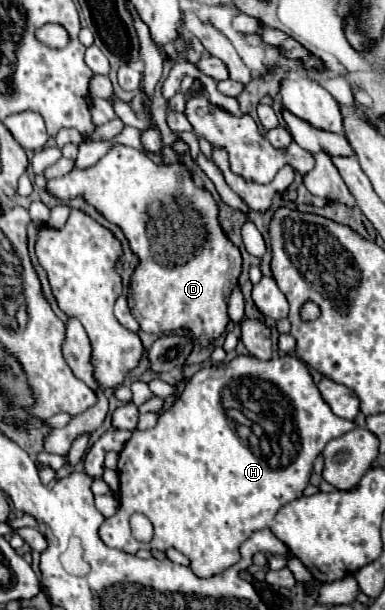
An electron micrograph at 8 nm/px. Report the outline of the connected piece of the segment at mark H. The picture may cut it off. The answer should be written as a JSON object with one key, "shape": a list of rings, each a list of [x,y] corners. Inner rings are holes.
{"shape":[[[237,356],[229,362],[223,362],[223,364],[217,364],[217,366],[209,366],[209,368],[203,368],[199,370],[185,386],[183,394],[179,396],[179,400],[161,414],[159,422],[149,428],[149,430],[133,430],[131,438],[125,442],[123,450],[119,452],[119,464],[117,464],[117,474],[119,474],[119,510],[115,512],[115,516],[107,518],[101,528],[99,528],[99,538],[109,546],[109,548],[117,548],[117,550],[123,550],[123,552],[129,552],[129,554],[135,554],[139,548],[145,548],[145,550],[159,550],[159,552],[165,552],[167,548],[175,548],[179,550],[181,554],[185,554],[189,560],[191,560],[191,570],[195,572],[195,576],[199,578],[211,578],[215,574],[221,574],[223,570],[231,568],[233,564],[239,562],[239,546],[255,532],[255,530],[263,530],[263,528],[269,528],[275,514],[289,502],[297,500],[303,496],[303,490],[307,488],[309,484],[309,478],[311,478],[311,472],[313,472],[313,460],[317,458],[317,454],[323,452],[325,444],[333,438],[339,438],[343,436],[347,430],[353,430],[355,424],[351,420],[343,420],[339,416],[335,416],[331,412],[331,408],[327,406],[327,402],[321,398],[307,366],[295,358],[295,356],[283,356],[283,358],[273,358],[273,360],[257,360],[253,356]],[[135,512],[141,512],[145,514],[153,528],[155,528],[155,534],[153,534],[153,540],[149,544],[143,544],[143,542],[137,542],[131,534],[131,528],[129,528],[129,518],[131,514]]]}

